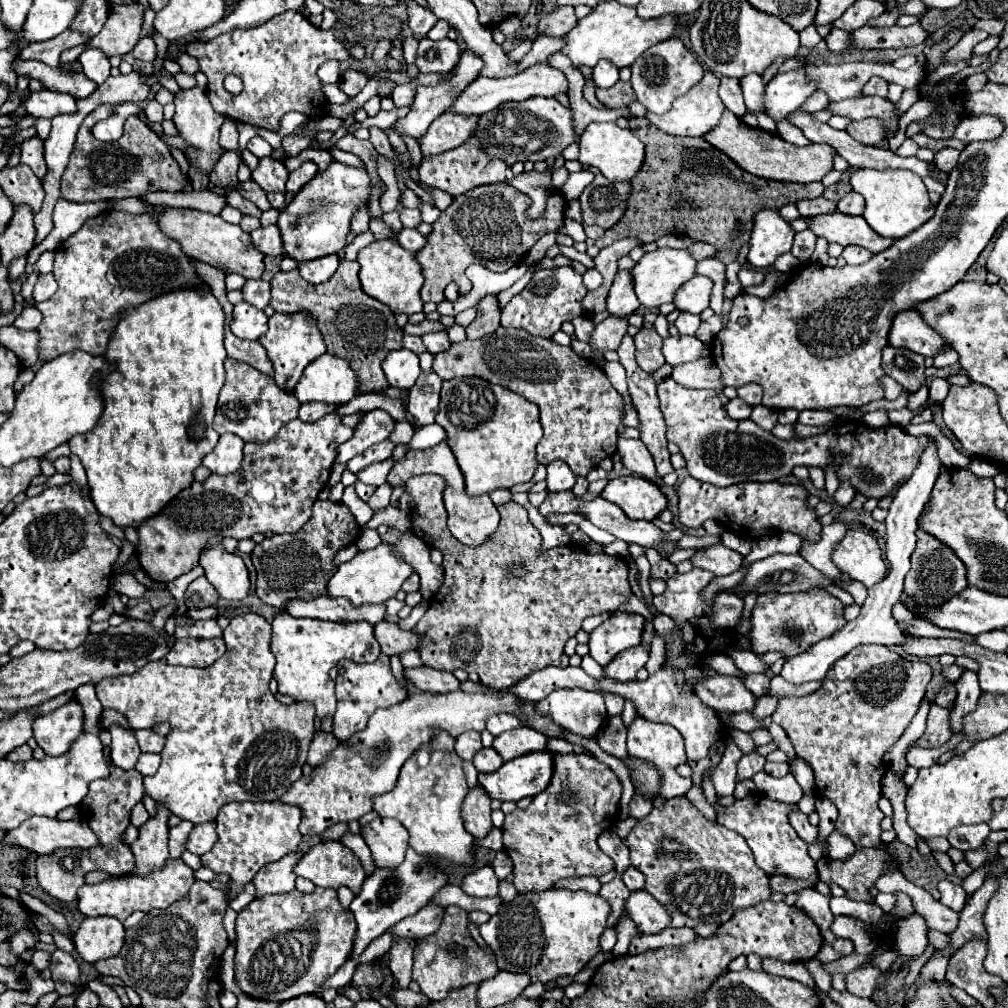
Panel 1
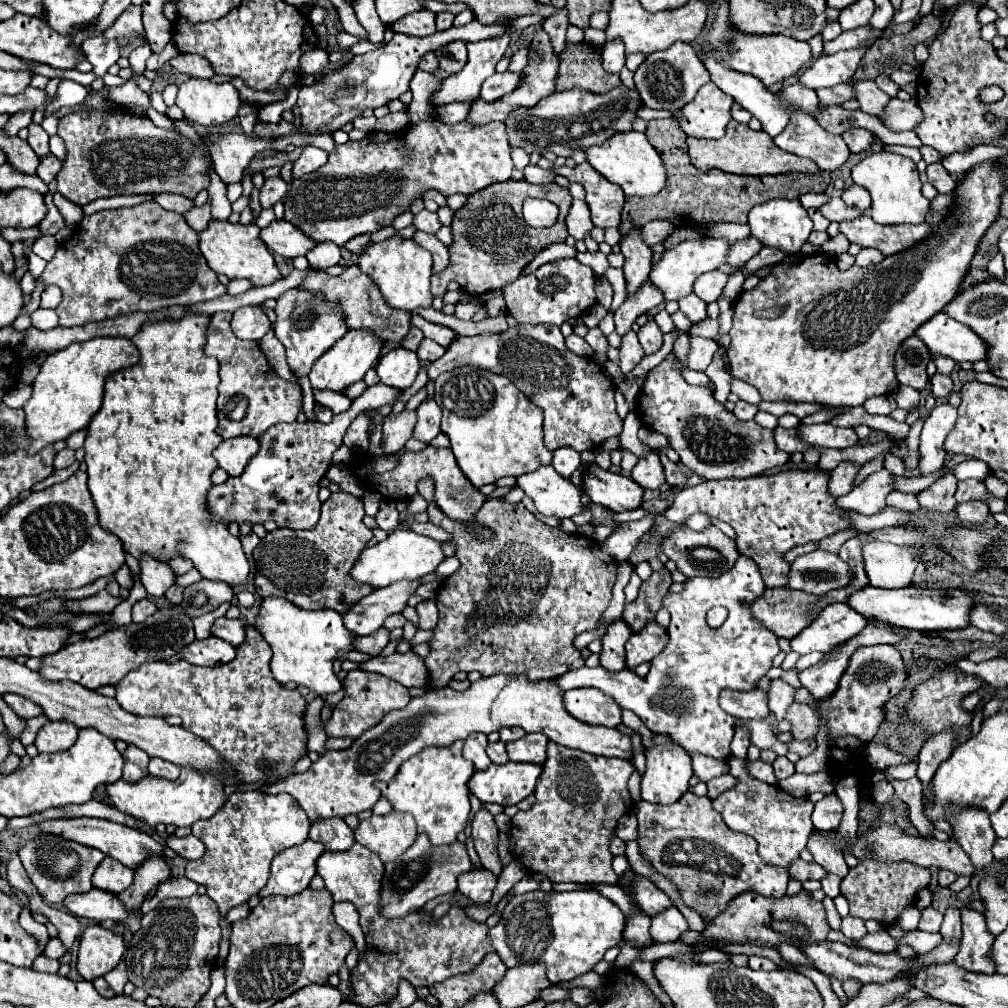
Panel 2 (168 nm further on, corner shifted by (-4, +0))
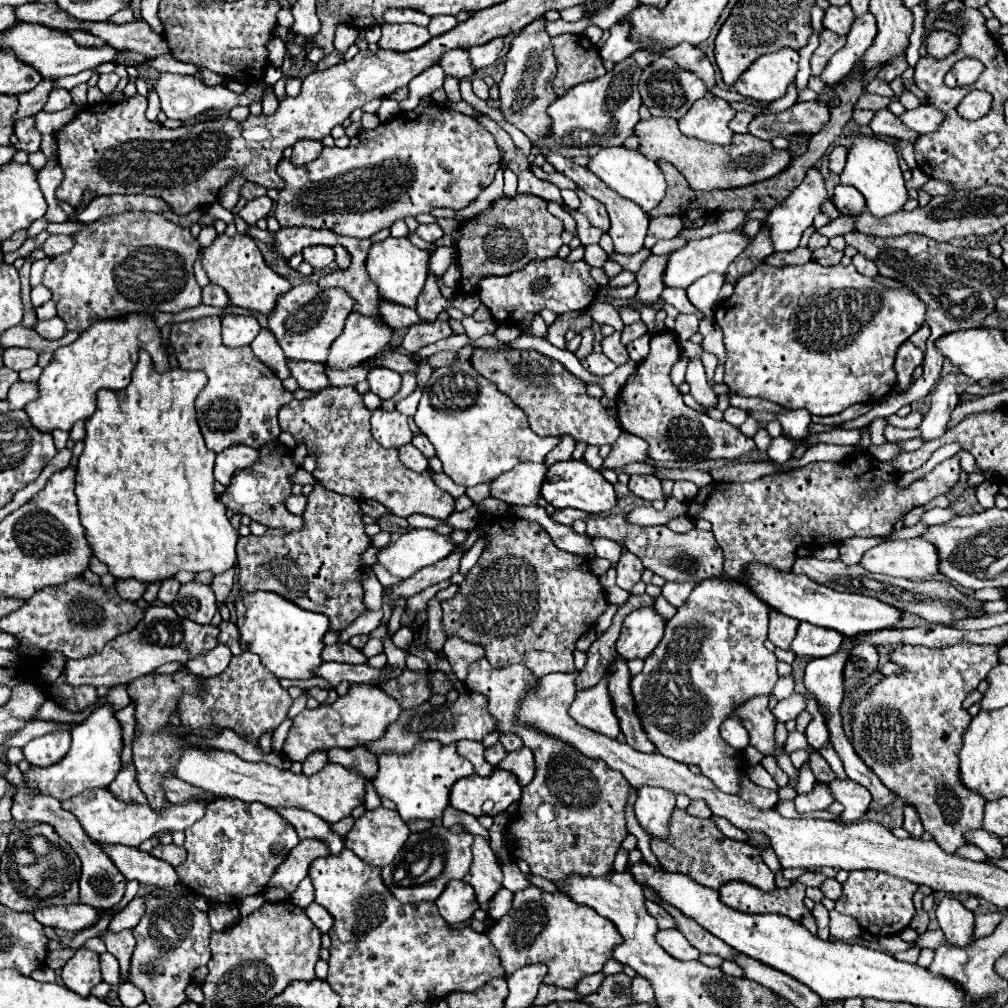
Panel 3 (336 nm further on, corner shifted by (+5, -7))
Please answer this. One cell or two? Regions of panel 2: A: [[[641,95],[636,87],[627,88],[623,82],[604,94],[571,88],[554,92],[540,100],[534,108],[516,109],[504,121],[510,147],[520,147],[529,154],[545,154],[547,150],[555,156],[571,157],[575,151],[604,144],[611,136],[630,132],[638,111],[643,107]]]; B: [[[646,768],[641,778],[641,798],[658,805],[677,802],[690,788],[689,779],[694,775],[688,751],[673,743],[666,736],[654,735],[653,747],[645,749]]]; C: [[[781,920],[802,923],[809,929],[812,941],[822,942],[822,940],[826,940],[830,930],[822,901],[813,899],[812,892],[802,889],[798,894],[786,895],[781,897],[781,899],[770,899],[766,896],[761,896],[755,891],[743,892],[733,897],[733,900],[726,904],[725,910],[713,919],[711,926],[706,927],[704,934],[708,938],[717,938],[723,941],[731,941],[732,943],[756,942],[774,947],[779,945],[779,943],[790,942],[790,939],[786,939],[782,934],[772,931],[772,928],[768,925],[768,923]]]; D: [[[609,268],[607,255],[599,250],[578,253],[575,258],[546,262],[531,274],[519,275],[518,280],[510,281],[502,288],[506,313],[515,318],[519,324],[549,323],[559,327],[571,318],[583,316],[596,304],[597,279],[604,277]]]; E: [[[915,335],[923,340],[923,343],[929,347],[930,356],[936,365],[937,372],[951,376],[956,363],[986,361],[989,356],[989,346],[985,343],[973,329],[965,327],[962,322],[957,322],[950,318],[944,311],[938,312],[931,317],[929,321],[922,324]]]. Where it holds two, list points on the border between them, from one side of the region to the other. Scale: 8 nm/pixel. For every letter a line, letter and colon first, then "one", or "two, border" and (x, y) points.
A: one
B: one
C: one
D: two, border (576, 256), (582, 263), (588, 265), (598, 277)
E: two, border (930, 353), (947, 355), (956, 362)

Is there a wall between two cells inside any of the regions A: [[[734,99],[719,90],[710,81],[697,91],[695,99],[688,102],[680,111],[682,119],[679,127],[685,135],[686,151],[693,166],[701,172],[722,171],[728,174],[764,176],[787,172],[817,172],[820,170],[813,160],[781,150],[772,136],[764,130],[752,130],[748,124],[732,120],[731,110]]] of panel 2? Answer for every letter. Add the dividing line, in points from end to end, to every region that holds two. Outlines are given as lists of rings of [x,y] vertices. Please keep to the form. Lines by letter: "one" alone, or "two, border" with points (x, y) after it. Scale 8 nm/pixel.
A: two, border (731, 120), (728, 122), (724, 134), (719, 138), (688, 137)

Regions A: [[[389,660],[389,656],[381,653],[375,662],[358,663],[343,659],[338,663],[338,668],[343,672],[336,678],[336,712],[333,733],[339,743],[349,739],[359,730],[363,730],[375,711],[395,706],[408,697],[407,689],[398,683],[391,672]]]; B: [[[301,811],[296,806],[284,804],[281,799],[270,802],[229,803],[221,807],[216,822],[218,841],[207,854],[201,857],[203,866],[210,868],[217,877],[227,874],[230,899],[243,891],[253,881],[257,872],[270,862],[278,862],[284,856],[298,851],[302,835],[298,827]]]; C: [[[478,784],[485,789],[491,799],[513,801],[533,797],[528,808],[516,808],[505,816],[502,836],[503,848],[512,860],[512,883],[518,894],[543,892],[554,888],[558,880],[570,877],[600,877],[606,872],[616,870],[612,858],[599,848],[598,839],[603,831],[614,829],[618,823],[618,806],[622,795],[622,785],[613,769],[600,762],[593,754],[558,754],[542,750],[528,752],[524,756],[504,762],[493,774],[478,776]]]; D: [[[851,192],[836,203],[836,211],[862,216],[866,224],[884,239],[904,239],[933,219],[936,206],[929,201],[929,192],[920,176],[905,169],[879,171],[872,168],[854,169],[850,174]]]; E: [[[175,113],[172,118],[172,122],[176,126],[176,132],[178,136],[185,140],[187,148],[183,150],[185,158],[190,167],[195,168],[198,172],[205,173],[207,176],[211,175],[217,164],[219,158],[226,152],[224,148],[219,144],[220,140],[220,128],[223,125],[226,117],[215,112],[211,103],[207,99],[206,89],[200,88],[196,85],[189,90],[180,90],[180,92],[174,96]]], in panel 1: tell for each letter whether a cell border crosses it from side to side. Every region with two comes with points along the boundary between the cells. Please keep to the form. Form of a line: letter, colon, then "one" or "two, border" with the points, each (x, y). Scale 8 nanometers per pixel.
A: one
B: one
C: two, border (554, 754), (555, 762), (550, 782), (543, 791), (533, 797)
D: two, border (853, 191), (856, 191), (864, 199), (865, 204), (862, 214)
E: one

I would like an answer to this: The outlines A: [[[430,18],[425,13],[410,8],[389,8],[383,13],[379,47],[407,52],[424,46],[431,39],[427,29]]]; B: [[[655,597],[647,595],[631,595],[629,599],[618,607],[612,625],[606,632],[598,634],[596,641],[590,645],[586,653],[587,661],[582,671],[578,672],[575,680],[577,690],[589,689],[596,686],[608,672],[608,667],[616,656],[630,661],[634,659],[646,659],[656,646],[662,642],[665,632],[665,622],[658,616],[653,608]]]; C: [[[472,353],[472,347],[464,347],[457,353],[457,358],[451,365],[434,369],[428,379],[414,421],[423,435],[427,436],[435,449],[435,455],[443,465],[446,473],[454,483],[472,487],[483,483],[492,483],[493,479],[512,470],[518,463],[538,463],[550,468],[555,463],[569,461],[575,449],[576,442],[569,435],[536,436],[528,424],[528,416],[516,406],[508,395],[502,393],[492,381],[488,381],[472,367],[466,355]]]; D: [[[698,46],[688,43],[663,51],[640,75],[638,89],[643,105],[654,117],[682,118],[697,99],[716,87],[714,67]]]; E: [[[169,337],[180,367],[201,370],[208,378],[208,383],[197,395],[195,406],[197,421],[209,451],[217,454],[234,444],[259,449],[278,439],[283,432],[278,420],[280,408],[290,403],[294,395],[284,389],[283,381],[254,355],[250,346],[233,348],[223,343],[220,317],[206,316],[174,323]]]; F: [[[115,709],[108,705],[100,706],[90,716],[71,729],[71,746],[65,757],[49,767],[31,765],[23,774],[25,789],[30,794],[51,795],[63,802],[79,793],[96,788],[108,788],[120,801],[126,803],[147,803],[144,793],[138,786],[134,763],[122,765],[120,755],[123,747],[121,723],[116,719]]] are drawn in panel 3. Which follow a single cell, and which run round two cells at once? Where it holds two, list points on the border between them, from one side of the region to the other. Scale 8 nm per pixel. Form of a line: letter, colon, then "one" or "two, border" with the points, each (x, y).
A: two, border (383, 23), (410, 22), (426, 27)
B: two, border (652, 607), (637, 608), (623, 621), (621, 630), (615, 640), (615, 651), (618, 655)
C: two, border (561, 436), (560, 440), (545, 455), (543, 463)
D: two, border (661, 55), (664, 54), (670, 57), (679, 66), (694, 72), (702, 80), (707, 91)
E: one
F: two, border (121, 764), (115, 776), (108, 787)

